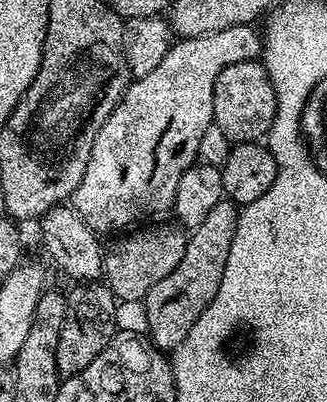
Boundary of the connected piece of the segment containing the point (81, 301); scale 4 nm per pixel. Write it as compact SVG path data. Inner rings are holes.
M78 282L73 287L68 292L64 326L56 342L57 373L62 378L80 374L84 366L92 366L92 362L114 341L118 332L116 310L119 301L113 290L102 282Z

